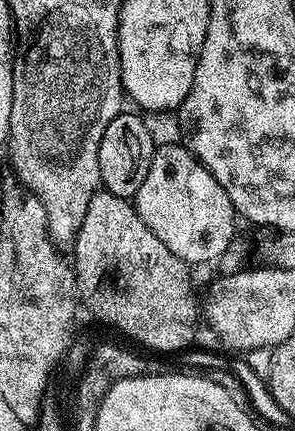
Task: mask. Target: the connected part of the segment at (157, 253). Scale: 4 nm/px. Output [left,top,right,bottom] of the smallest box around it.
[74,188,198,352]

